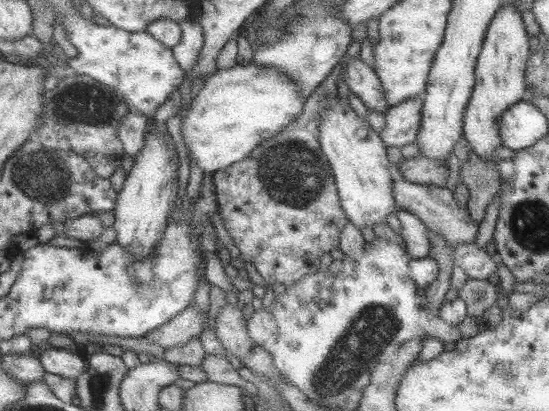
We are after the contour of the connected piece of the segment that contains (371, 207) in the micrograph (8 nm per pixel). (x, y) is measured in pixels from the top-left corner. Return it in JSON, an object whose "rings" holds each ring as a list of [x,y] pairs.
{"rings":[[[338,97],[330,99],[326,111],[322,113],[321,142],[332,165],[348,221],[360,229],[371,228],[376,223],[387,225],[389,217],[398,210],[394,197],[397,173],[381,133],[376,132],[367,119],[358,116],[356,110]]]}

